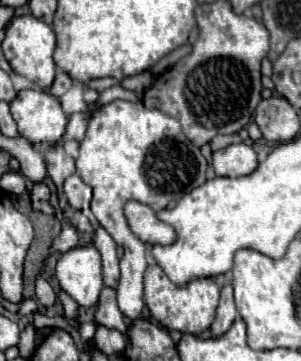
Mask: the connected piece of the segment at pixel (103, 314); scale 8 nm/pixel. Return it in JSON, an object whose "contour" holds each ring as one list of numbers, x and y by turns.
{"contour":[[102,289,100,293,100,301,98,301,98,309,96,309,96,315,94,315,94,321,98,325,104,325,104,327,112,327,112,329,118,329,126,341,128,341,128,325,124,321,124,315,120,313,118,309,118,303,116,303,116,291,114,289]]}

